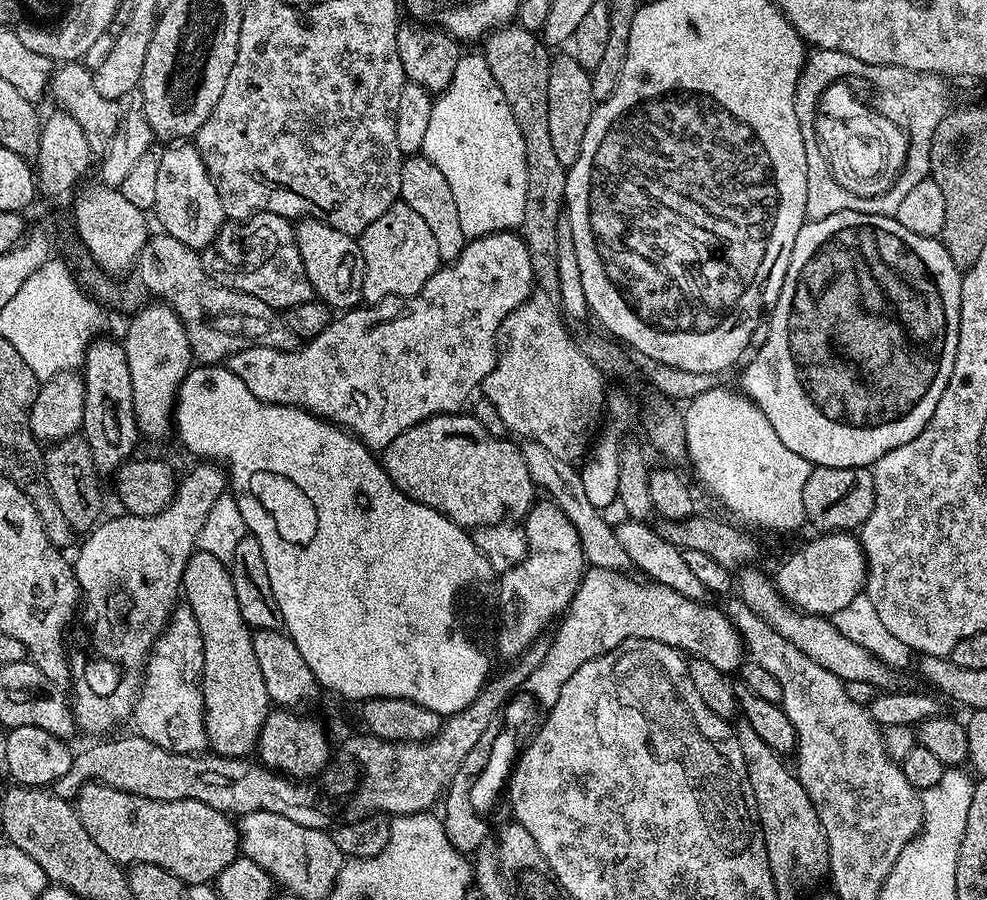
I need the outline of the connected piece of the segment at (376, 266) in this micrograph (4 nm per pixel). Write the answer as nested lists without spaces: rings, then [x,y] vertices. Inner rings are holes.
[[[403,202],[392,204],[382,218],[374,218],[359,237],[364,259],[365,305],[371,306],[387,296],[413,296],[426,286],[428,279],[442,267],[434,234],[426,227],[426,221]]]

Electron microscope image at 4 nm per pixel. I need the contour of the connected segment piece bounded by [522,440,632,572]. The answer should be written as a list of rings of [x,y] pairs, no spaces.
[[[524,440],[522,451],[526,458],[526,470],[530,470],[532,483],[536,485],[537,489],[544,491],[545,488],[552,495],[549,496],[551,503],[560,508],[562,514],[566,514],[566,518],[570,518],[574,530],[578,530],[585,561],[591,567],[605,568],[615,572],[631,569],[632,563],[626,550],[622,550],[622,546],[618,542],[615,527],[604,521],[605,513],[601,509],[590,506],[590,502],[586,498],[586,490],[582,490],[582,478],[577,465],[550,454],[550,450],[546,450],[546,446],[533,440]]]

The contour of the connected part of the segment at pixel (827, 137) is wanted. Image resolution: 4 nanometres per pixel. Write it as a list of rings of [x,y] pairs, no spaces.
[[[865,73],[850,74],[822,94],[816,113],[820,150],[827,158],[838,186],[859,196],[877,196],[879,192],[886,191],[896,180],[896,175],[904,166],[904,159],[908,157],[905,129],[864,101],[874,99],[878,87],[878,83]]]

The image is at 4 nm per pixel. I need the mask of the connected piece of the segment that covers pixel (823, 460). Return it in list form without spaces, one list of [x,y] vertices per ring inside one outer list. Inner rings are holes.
[[[839,212],[821,220],[808,220],[794,238],[794,250],[790,254],[790,266],[782,282],[782,290],[770,309],[767,320],[770,334],[761,349],[754,352],[753,360],[744,368],[739,387],[766,414],[774,434],[794,454],[806,458],[817,468],[866,468],[875,465],[890,450],[918,438],[918,434],[930,422],[946,382],[950,382],[950,370],[954,370],[954,354],[958,350],[960,329],[960,299],[962,298],[962,269],[950,258],[948,251],[937,237],[914,234],[906,230],[895,216]]]

